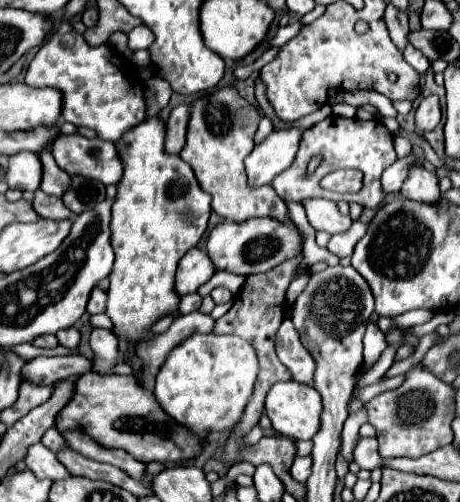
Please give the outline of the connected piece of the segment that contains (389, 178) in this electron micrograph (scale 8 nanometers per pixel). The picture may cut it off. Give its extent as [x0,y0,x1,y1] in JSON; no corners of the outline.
[380,154,420,194]

